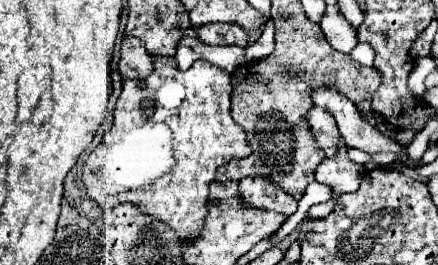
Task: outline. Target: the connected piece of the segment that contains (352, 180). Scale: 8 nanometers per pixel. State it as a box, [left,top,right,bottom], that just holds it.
[315,140,365,194]

